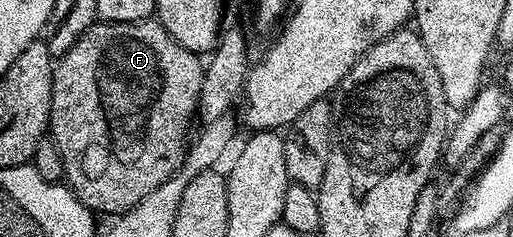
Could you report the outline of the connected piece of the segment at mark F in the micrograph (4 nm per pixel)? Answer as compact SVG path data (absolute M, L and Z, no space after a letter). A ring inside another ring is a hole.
M156 19L129 21L128 23L99 20L91 25L84 35L80 35L80 39L76 43L72 43L68 52L57 58L54 66L54 78L52 79L48 133L54 146L60 151L65 184L69 185L70 190L85 205L90 206L95 214L114 213L113 215L121 215L127 213L132 207L136 207L136 203L140 203L140 199L144 199L144 195L148 195L148 191L156 191L156 187L160 187L160 183L167 181L181 167L184 142L187 140L186 128L189 127L194 112L197 114L200 109L203 72L204 65L199 54L188 51L180 43L176 43L176 39L172 39L172 35L168 35L168 31Z

